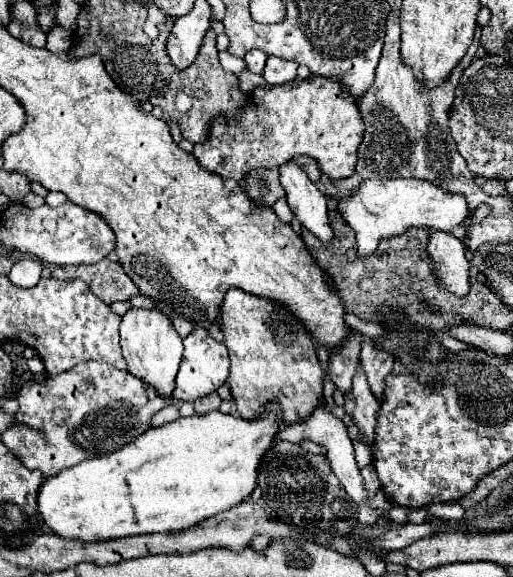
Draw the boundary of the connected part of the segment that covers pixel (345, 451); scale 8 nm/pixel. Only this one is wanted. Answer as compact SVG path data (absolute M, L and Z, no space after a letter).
M317 407L309 419L301 421L301 423L297 423L297 425L285 425L285 427L281 425L279 433L275 435L275 441L299 443L301 439L311 439L311 441L315 441L315 443L319 443L319 445L323 445L323 447L327 449L327 459L329 459L329 463L331 463L333 473L335 473L337 479L343 483L347 495L349 495L355 503L365 503L365 505L369 505L369 507L381 511L381 515L385 515L385 513L393 507L393 503L389 501L389 497L385 497L385 491L369 493L369 491L365 489L363 477L361 477L359 467L357 467L357 461L355 461L355 453L353 453L351 439L349 439L349 435L347 435L347 429L345 429L343 421L337 419L337 417L333 417L325 407Z

